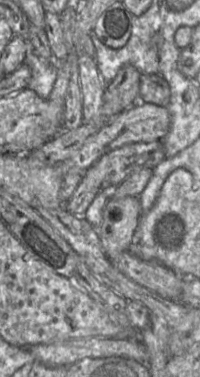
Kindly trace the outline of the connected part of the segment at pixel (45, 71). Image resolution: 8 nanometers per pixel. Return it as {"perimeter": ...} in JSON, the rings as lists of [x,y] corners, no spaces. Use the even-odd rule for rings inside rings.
{"perimeter":[[[30,47],[25,63],[31,71],[28,87],[39,97],[48,99],[58,75],[57,68],[52,62],[39,57]]]}

